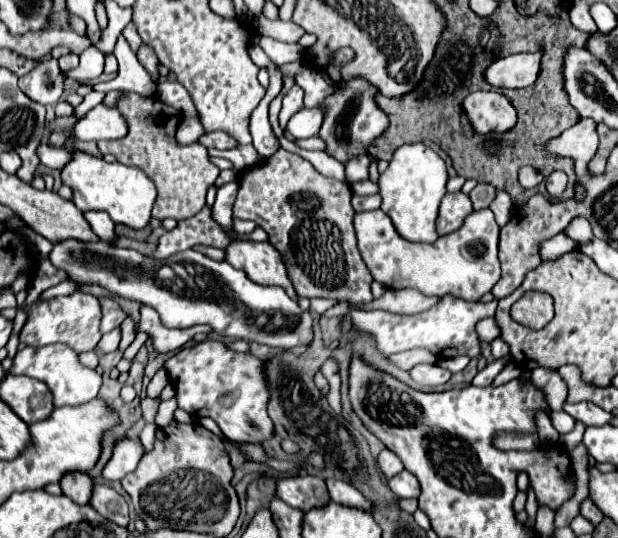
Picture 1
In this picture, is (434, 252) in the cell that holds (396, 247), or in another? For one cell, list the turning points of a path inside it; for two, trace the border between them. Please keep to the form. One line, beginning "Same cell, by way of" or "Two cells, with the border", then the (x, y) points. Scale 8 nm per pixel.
Same cell, by way of (413, 264)

